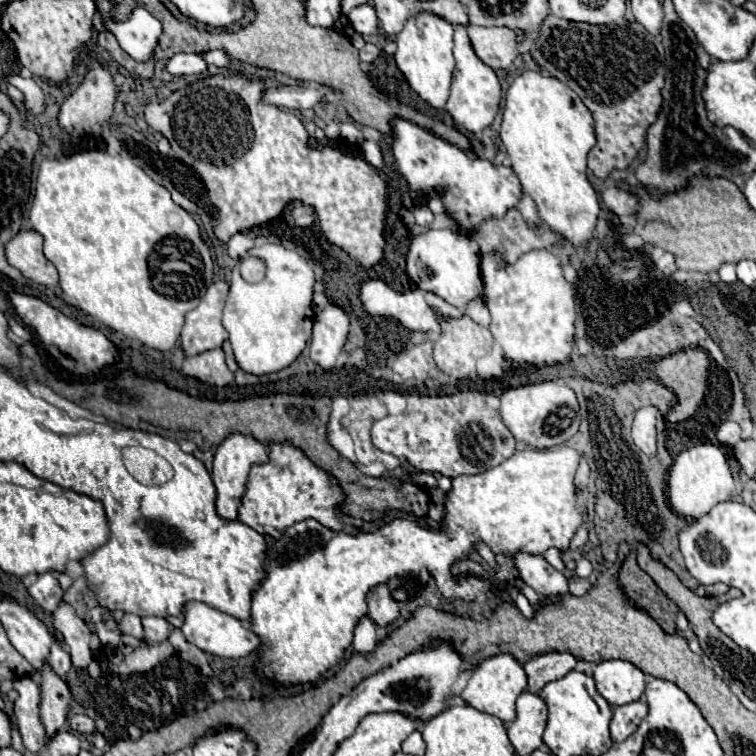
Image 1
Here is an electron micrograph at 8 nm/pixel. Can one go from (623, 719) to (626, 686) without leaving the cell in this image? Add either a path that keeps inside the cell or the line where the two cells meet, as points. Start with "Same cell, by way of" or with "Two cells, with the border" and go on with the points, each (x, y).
Two cells, with the border (613, 708), (619, 707), (620, 705), (626, 705), (626, 703), (632, 703), (632, 701), (637, 701), (638, 699), (643, 698)

